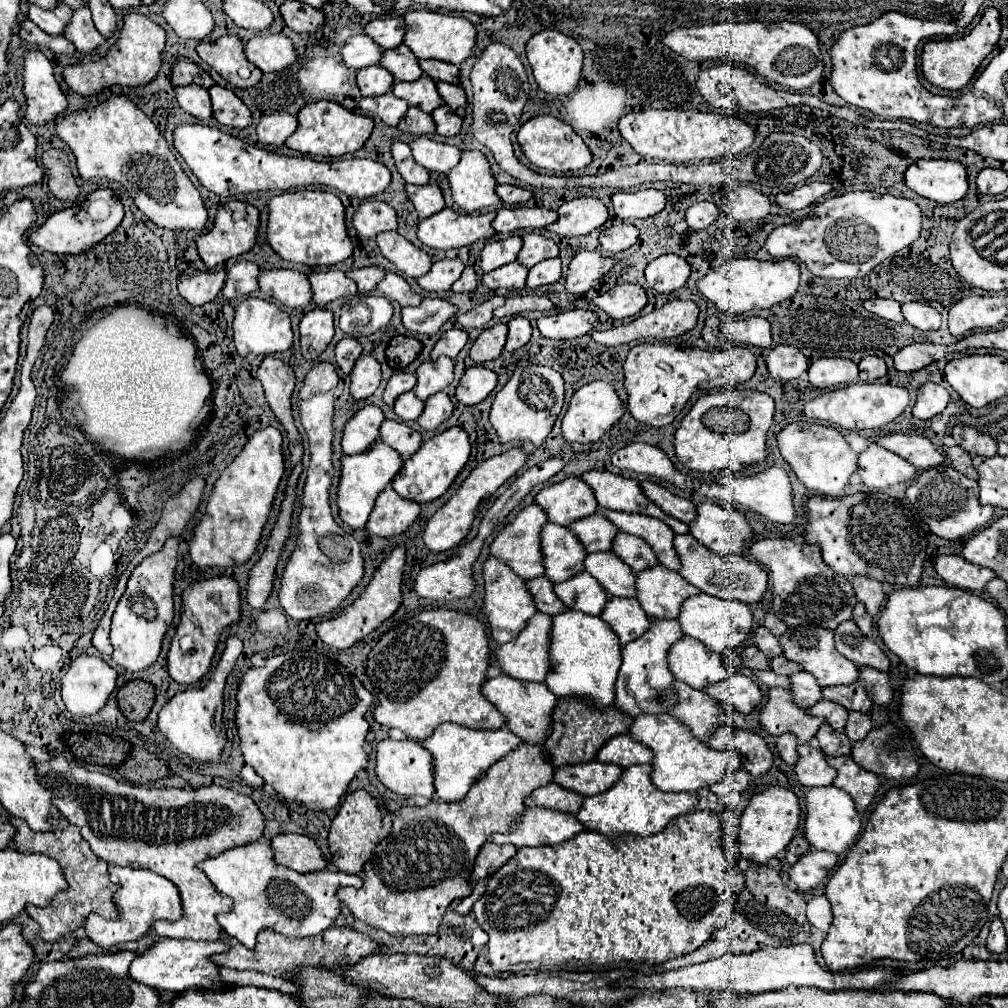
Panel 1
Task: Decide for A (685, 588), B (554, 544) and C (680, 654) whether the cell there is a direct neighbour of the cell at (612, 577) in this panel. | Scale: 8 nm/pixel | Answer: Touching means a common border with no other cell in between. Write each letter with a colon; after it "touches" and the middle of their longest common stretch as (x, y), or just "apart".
A: touches (635, 586)
B: touches (582, 562)
C: apart

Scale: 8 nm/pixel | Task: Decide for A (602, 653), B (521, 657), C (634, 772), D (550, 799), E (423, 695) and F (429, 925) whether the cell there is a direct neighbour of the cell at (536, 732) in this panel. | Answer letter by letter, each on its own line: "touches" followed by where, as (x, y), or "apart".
A: touches (550, 690)
B: touches (520, 679)
C: apart
D: apart
E: touches (491, 702)
F: touches (532, 742)

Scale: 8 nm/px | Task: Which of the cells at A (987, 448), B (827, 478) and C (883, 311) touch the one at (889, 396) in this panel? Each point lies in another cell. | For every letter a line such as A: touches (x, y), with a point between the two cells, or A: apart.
A: apart
B: touches (815, 421)
C: apart

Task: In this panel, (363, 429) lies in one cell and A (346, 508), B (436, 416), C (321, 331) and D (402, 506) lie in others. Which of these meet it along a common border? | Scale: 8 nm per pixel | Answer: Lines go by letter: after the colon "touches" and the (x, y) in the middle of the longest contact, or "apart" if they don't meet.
A: touches (362, 451)
B: apart
C: apart
D: apart

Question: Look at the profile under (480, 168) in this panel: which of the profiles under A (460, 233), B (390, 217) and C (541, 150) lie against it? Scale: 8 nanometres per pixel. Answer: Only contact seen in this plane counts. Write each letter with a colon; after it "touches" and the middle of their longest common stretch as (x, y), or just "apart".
A: touches (476, 212)
B: apart
C: apart

